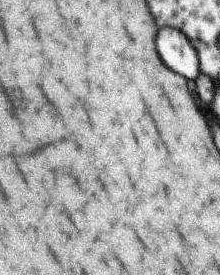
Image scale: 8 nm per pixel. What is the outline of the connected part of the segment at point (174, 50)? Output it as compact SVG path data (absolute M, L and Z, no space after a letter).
M169 27L161 29L161 35L157 35L157 51L161 51L165 67L173 67L177 75L189 81L199 75L199 54L184 32Z

